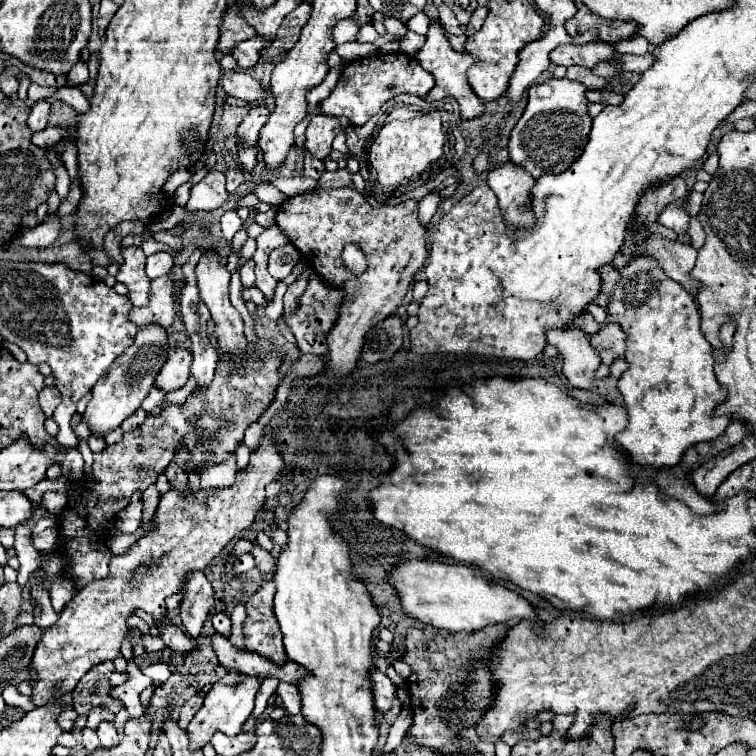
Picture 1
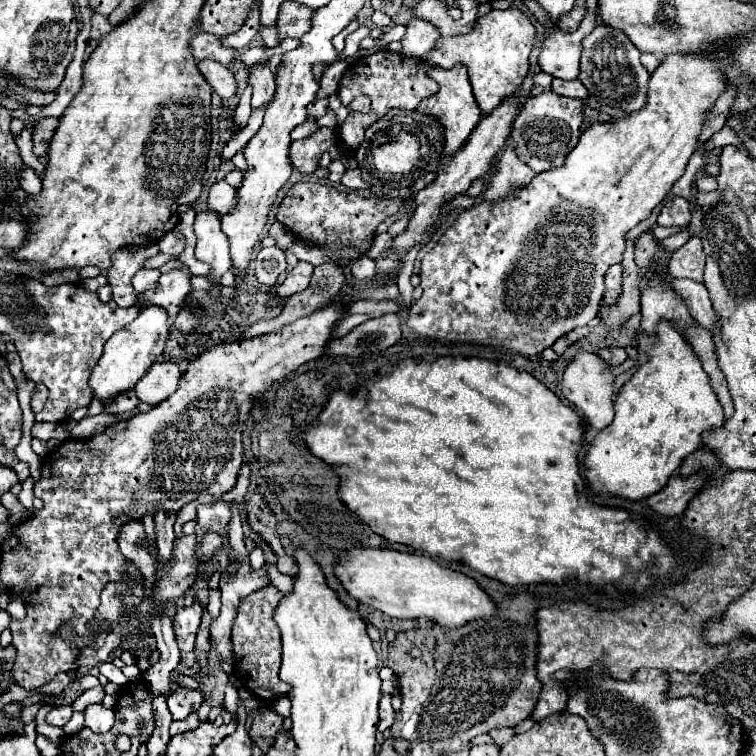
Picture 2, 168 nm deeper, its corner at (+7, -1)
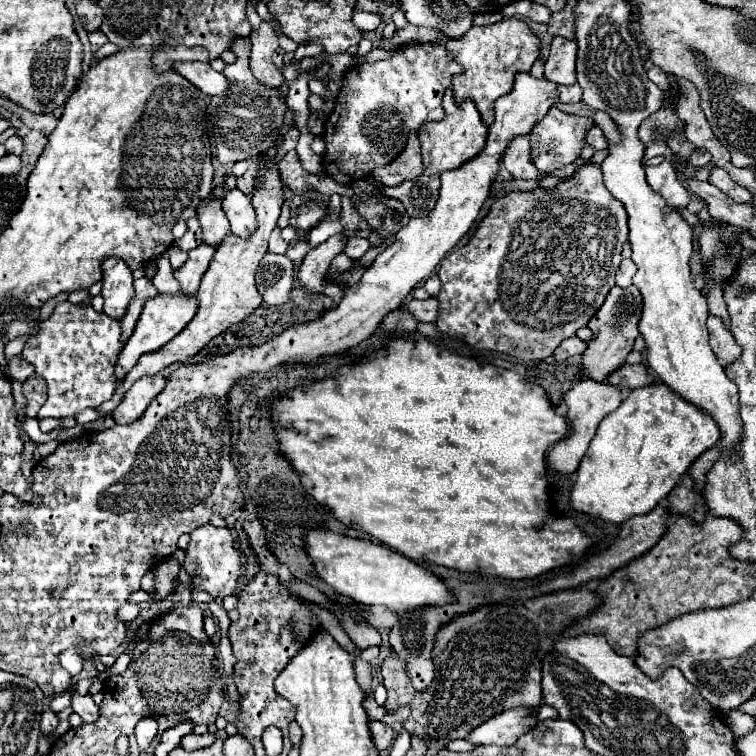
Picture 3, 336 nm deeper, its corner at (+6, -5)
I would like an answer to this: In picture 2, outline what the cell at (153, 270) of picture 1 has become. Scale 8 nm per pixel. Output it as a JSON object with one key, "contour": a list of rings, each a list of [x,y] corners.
{"contour":[[[138,270],[132,278],[132,286],[136,290],[136,296],[142,296],[146,290],[156,290],[158,288],[158,278],[160,278],[160,270]]]}

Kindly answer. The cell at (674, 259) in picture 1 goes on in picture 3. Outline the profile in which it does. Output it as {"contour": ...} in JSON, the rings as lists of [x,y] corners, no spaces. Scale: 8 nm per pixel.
{"contour":[[[709,314],[707,328],[709,328],[709,338],[711,338],[711,348],[717,354],[719,362],[721,364],[729,364],[729,360],[733,362],[741,354],[741,348],[733,340],[733,334],[725,328],[723,320],[719,316]]]}

